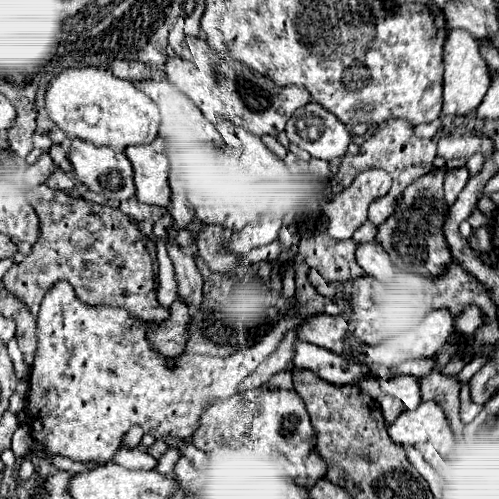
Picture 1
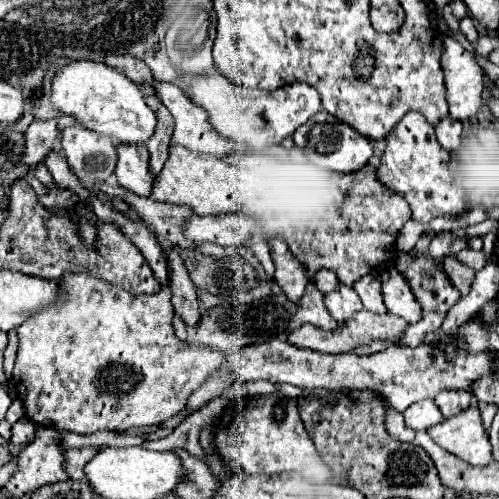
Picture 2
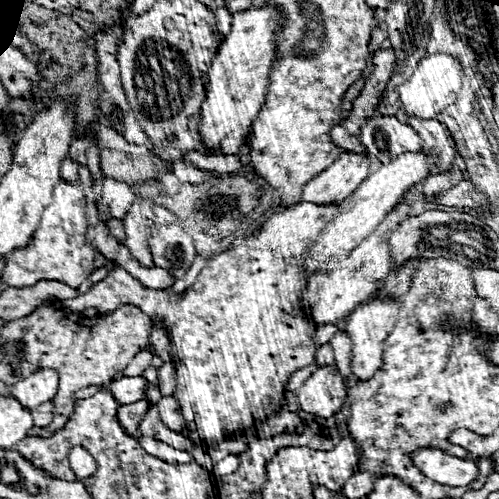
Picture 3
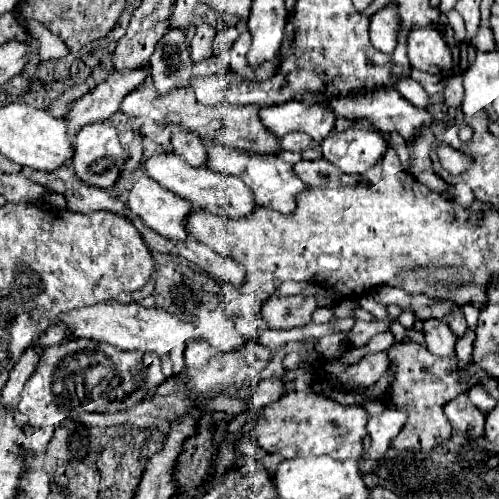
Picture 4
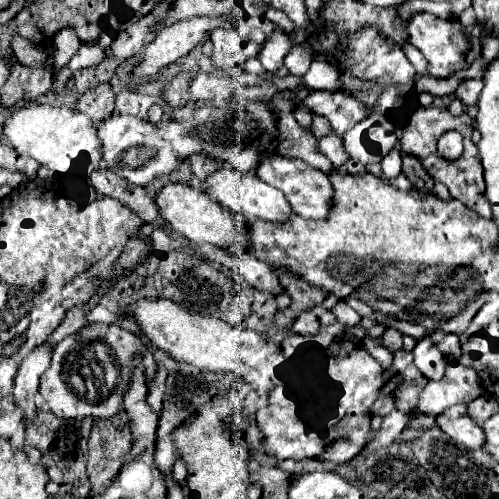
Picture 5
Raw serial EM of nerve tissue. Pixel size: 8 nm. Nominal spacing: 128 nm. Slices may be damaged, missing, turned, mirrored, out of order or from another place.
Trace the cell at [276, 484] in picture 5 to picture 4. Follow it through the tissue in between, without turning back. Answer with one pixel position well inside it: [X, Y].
[235, 496]

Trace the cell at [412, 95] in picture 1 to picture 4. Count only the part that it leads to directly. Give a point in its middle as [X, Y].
[326, 53]

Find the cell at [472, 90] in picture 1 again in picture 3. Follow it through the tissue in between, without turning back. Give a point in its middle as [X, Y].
[359, 485]

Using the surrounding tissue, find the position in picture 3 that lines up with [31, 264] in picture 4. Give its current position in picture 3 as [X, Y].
[305, 57]

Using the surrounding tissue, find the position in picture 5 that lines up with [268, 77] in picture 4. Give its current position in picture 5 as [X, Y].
[282, 68]

